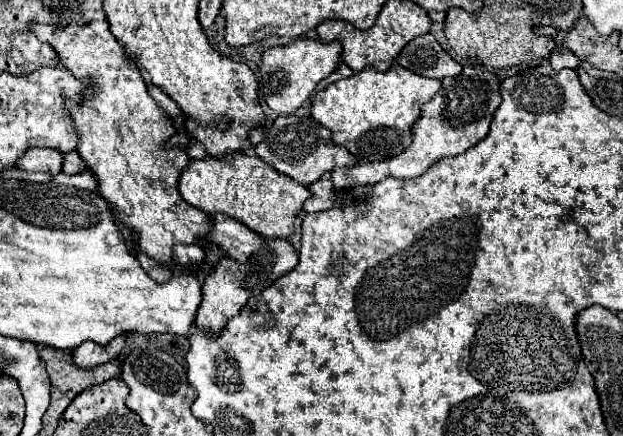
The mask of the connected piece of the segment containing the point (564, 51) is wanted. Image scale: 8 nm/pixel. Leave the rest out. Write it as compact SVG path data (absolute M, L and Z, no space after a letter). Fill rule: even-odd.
M556 46L554 52L552 52L552 56L548 60L550 60L550 64L552 64L552 68L556 72L560 72L564 68L574 68L576 70L578 64L580 64L580 60L568 48L564 48L564 46Z

